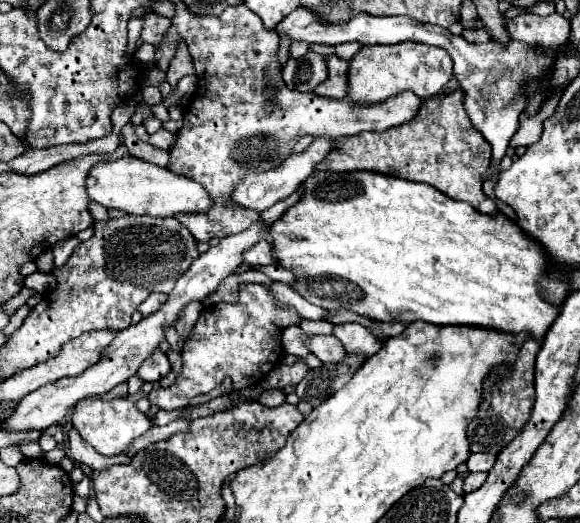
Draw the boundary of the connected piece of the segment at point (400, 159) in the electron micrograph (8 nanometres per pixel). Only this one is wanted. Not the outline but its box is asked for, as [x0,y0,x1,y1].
[317,89,497,215]

